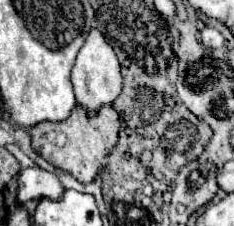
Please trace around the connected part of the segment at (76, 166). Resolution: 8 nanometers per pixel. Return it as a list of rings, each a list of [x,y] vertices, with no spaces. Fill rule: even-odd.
[[[75,107],[65,123],[39,123],[29,133],[33,139],[33,149],[47,163],[71,173],[81,183],[91,183],[101,171],[105,157],[117,143],[119,115],[111,107],[101,107],[93,119],[85,119],[85,111],[81,111],[81,107]]]

